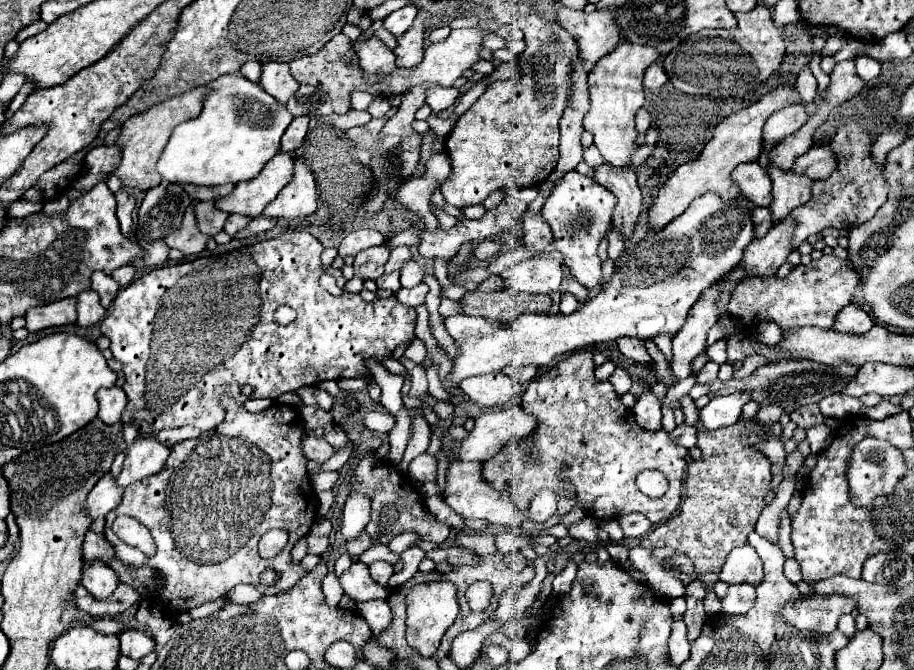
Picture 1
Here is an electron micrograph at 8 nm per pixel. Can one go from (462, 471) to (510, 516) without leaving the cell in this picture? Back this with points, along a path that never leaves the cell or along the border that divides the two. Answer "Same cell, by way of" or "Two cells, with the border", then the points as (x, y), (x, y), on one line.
Same cell, by way of (481, 496)

